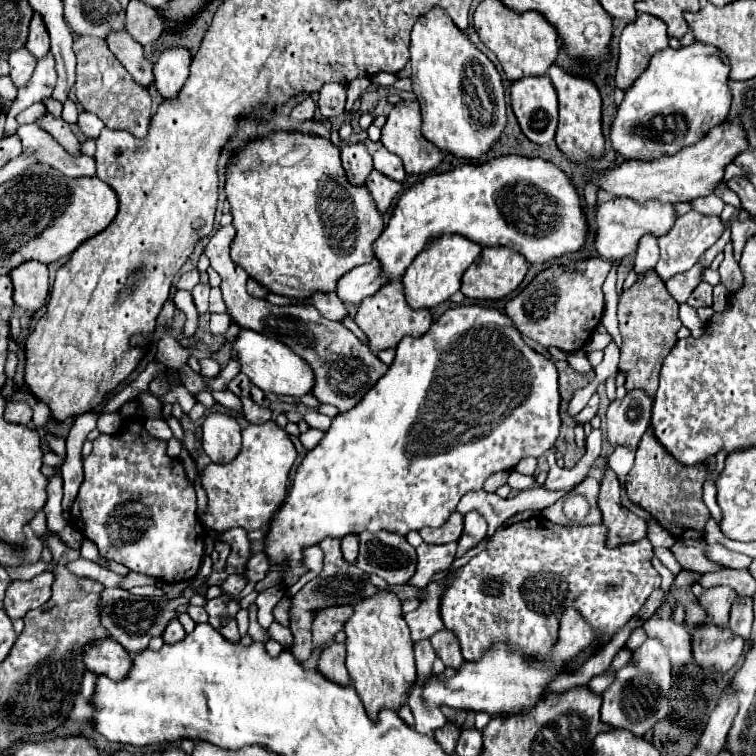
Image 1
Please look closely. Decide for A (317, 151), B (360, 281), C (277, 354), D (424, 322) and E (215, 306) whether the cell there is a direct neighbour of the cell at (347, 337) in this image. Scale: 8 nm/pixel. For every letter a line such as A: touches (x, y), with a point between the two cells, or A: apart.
A: touches (230, 255)
B: apart
C: touches (286, 346)
D: touches (371, 350)
E: touches (222, 299)

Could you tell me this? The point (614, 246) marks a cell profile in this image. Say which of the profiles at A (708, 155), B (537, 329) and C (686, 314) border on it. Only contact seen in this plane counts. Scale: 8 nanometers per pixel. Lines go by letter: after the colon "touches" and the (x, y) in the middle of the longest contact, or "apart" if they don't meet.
A: touches (645, 200)
B: touches (607, 259)
C: apart

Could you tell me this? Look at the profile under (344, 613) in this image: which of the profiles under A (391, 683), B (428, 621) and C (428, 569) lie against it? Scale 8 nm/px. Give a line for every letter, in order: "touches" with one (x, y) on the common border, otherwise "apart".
A: touches (349, 618)
B: apart
C: apart

